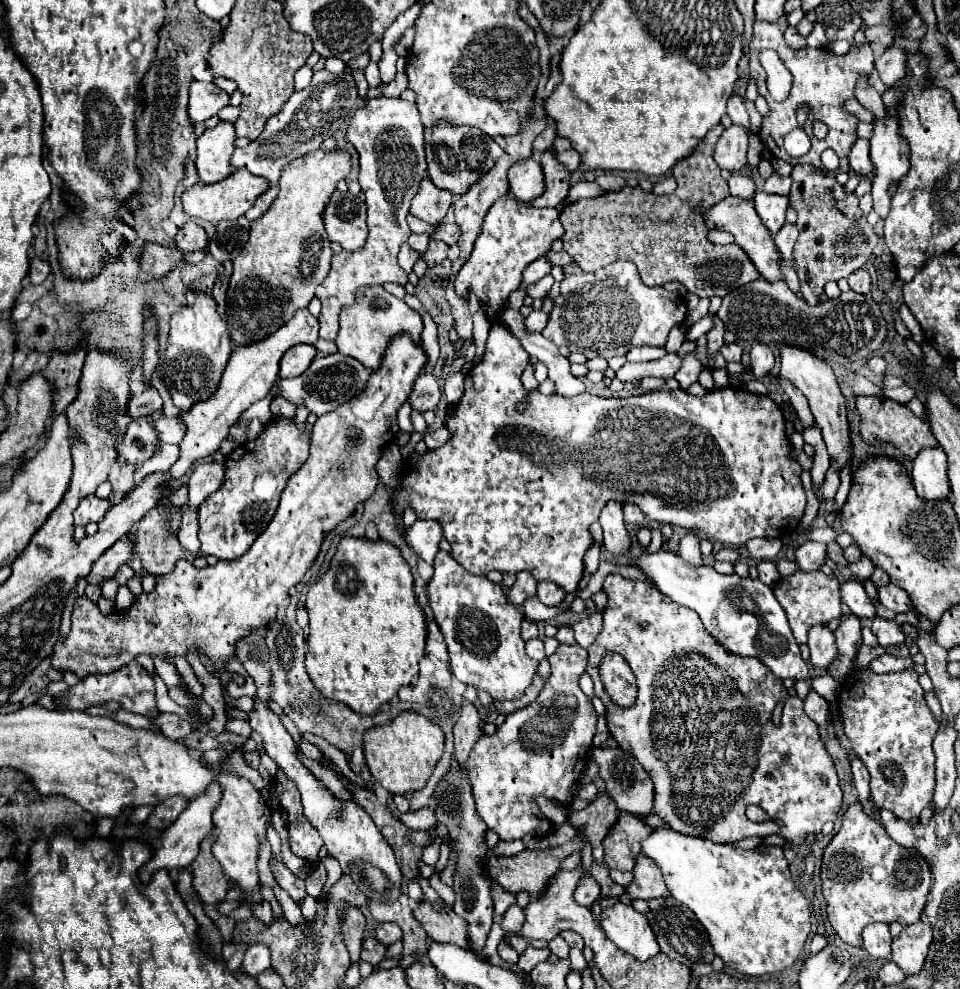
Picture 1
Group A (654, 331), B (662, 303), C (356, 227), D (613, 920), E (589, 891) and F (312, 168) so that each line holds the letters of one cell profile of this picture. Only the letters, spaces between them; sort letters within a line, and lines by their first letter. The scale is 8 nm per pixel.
A B
C
D
E
F

